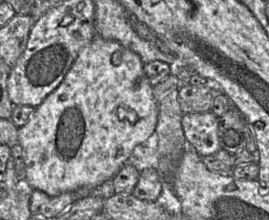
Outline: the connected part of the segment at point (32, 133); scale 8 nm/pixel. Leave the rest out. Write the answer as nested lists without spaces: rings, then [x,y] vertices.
[[[96,35],[83,47],[61,84],[35,108],[30,120],[18,128],[18,143],[26,155],[25,181],[49,196],[79,189],[94,190],[111,180],[127,164],[134,148],[155,132],[159,103],[153,95],[140,56],[117,41]]]

